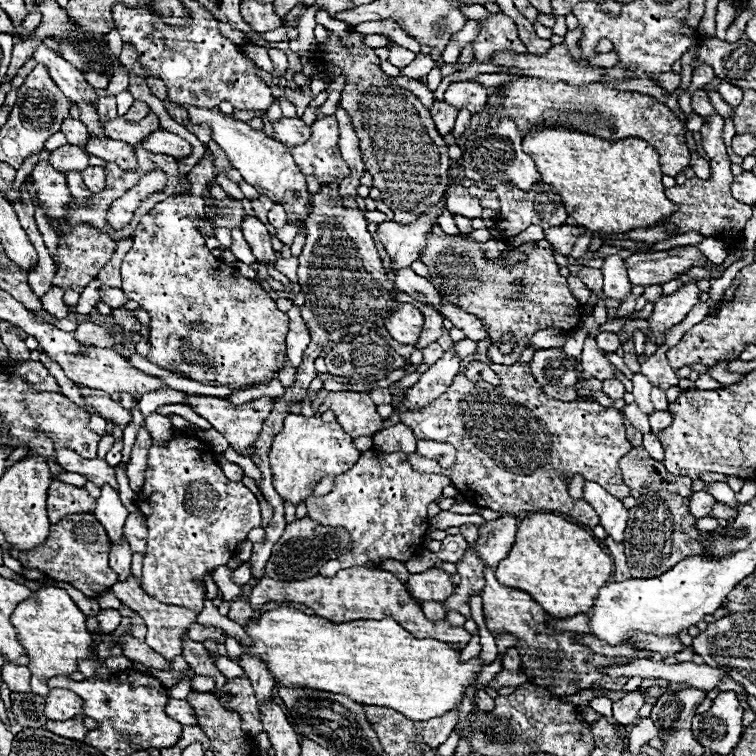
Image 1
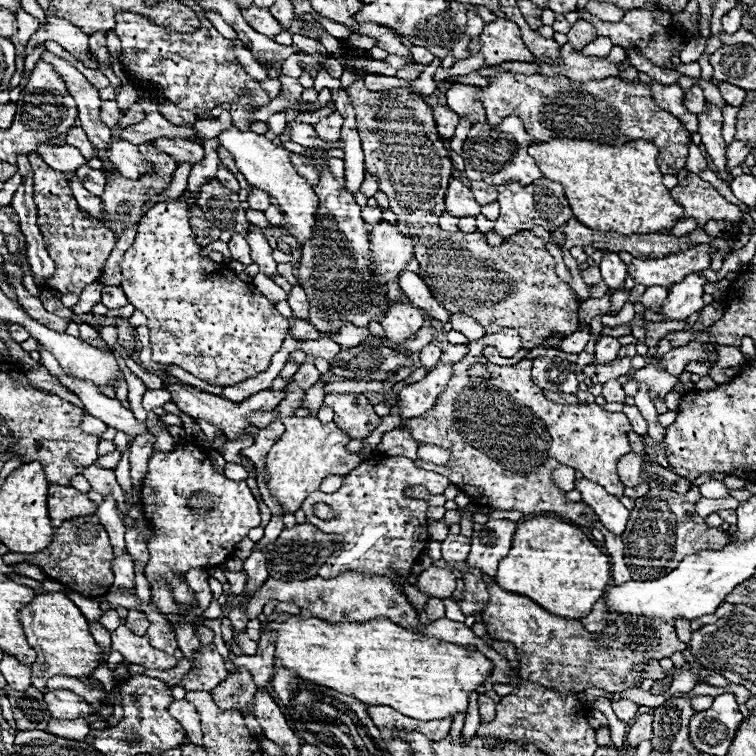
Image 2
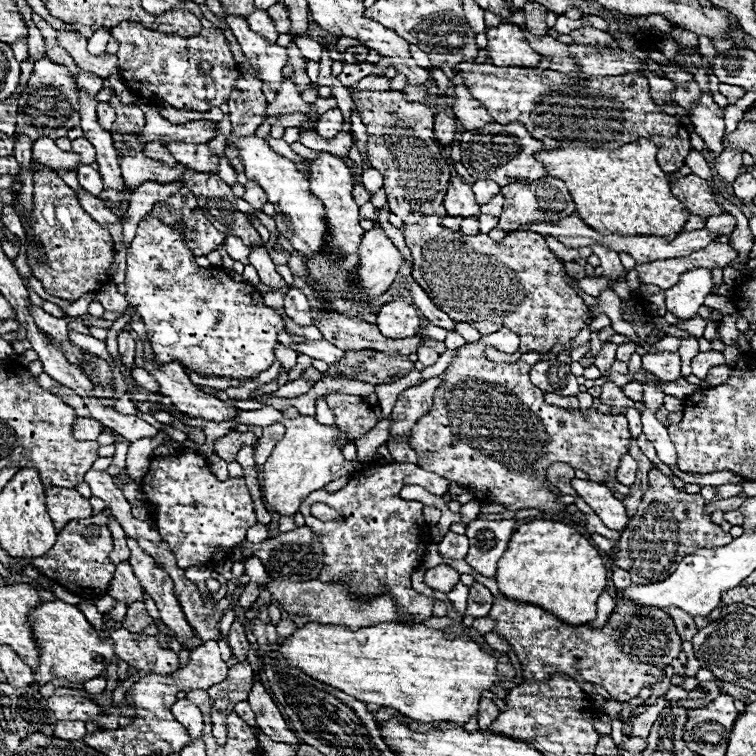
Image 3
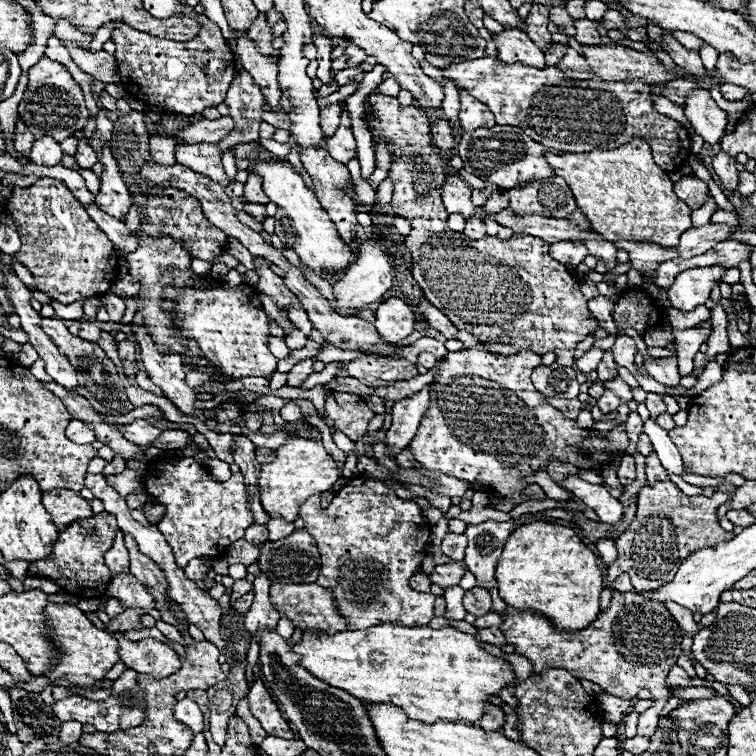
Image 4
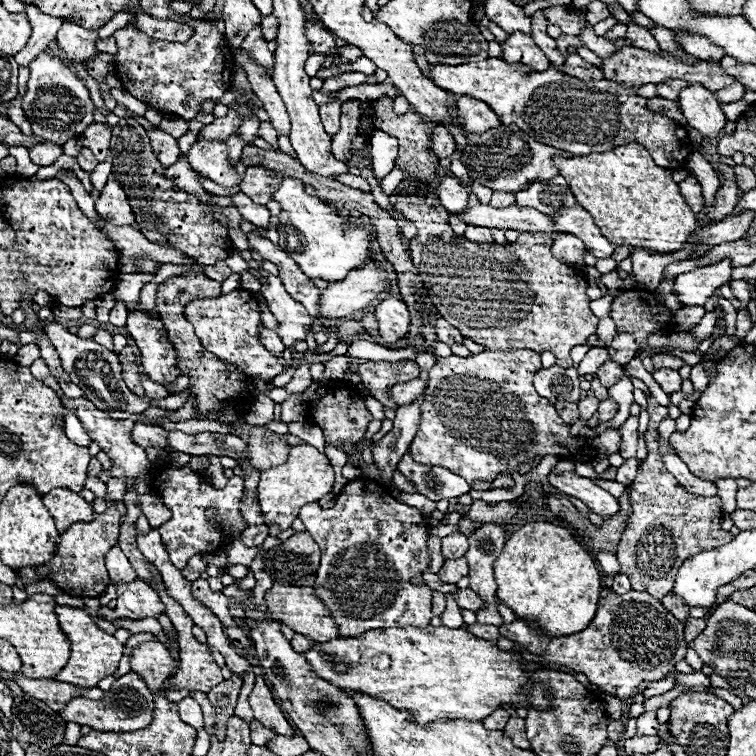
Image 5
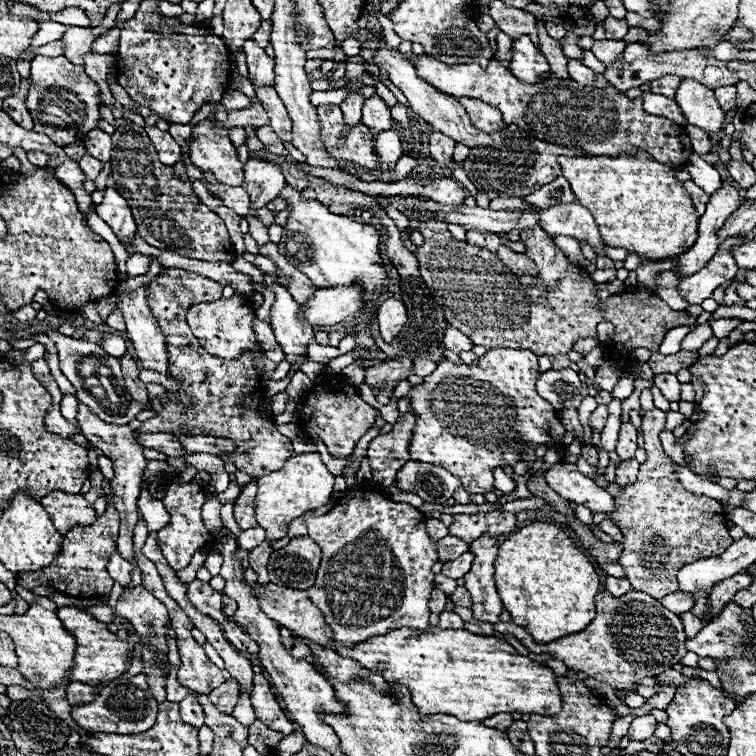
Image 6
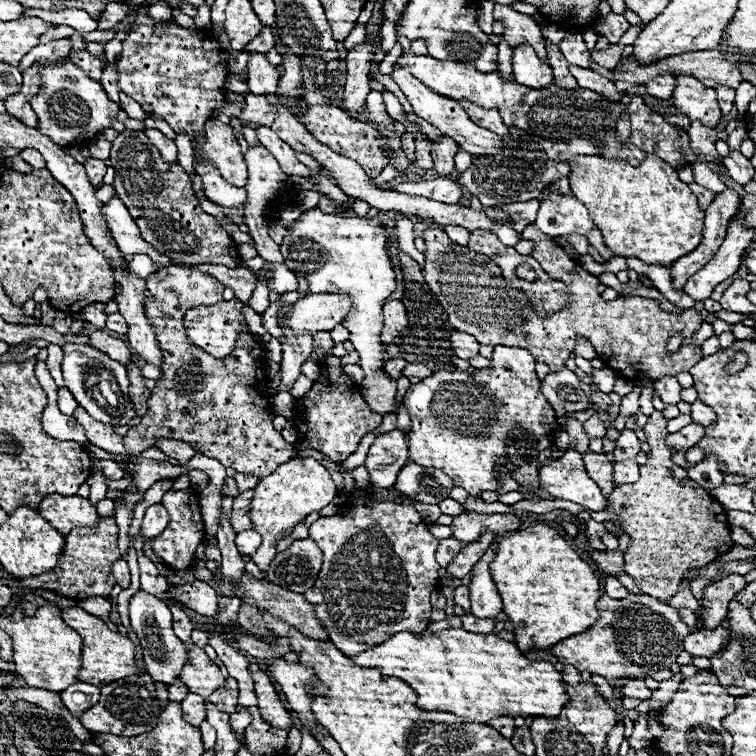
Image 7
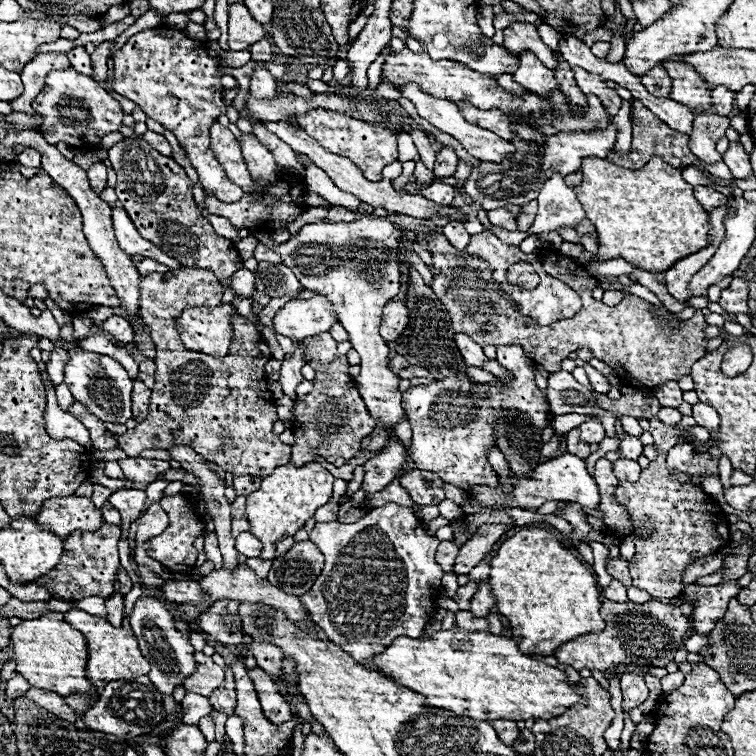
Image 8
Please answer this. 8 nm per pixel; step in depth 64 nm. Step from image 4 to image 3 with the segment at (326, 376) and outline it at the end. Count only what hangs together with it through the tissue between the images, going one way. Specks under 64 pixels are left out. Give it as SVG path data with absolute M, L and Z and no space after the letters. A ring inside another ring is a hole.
M300 378L300 380L294 380L294 382L288 382L284 386L280 386L276 392L272 392L272 396L280 396L280 398L296 398L296 396L302 396L310 390L310 386L314 386L314 380L310 378Z

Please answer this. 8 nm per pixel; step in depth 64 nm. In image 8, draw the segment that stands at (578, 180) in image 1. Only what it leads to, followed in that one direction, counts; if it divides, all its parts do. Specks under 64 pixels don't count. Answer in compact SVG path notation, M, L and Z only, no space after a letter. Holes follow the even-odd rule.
M586 158L582 166L582 184L574 188L578 200L584 206L586 218L598 228L598 253L591 254L581 245L564 241L559 252L573 258L580 264L594 260L598 262L608 262L608 260L626 260L634 268L646 270L646 272L666 272L672 264L678 260L696 254L710 244L708 230L710 230L710 220L708 212L698 204L698 200L692 196L692 186L682 178L680 168L672 168L660 158L652 158L644 168L640 170L628 170L620 168L608 160L596 160L596 158Z

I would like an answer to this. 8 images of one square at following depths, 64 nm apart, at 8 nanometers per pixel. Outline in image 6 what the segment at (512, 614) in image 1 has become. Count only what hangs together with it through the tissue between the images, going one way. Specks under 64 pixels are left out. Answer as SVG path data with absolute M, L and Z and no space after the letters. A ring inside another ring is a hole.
M602 590L602 592L598 592L596 598L598 598L598 612L596 612L596 618L590 622L590 626L586 630L578 632L578 634L564 636L564 638L550 642L550 644L536 644L530 638L530 634L524 628L516 626L514 622L496 622L494 628L496 628L496 632L516 636L530 652L552 654L554 660L564 662L574 672L584 672L590 678L596 678L600 682L608 682L612 688L620 690L620 692L630 692L644 678L656 678L660 672L672 668L686 654L686 648L684 648L686 634L684 634L684 628L682 628L682 620L678 618L678 614L666 610L658 600L652 600L652 596L632 590L632 592L628 592L620 598L614 598L606 590Z

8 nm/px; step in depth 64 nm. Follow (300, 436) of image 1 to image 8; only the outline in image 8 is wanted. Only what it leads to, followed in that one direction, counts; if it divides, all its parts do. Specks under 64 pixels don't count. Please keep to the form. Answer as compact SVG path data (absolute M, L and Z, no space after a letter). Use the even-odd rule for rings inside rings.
M318 462L306 466L280 466L272 474L264 476L260 490L252 492L246 500L246 516L250 520L250 532L264 544L260 558L270 560L274 558L276 544L282 538L294 536L304 524L314 516L314 512L324 506L332 494L334 476L322 468Z

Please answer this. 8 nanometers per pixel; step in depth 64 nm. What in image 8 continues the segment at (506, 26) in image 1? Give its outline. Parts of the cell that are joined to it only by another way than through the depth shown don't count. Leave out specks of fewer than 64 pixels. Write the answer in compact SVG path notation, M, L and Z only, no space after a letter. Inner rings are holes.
M524 52L518 56L520 66L514 72L514 80L522 84L526 90L538 94L538 96L550 96L554 90L560 90L560 86L554 80L554 70L544 68L536 56L530 52Z

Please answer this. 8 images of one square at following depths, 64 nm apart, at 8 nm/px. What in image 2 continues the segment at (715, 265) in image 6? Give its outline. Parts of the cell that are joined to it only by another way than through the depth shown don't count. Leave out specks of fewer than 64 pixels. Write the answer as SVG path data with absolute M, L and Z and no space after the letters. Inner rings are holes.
M692 272L682 282L674 284L668 290L668 298L664 302L662 314L668 320L686 320L690 314L700 312L704 308L702 294L706 282L708 280L700 272Z

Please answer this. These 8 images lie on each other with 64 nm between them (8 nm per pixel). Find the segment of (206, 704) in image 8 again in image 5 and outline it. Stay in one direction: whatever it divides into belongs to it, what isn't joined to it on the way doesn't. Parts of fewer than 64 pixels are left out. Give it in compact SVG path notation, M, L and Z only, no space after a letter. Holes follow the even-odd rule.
M190 696L188 698L184 698L182 702L180 702L180 718L182 718L182 722L186 722L186 724L190 724L190 726L194 726L196 730L200 730L200 728L204 728L204 720L202 720L202 710L200 710L200 704L196 702L196 700L192 700Z

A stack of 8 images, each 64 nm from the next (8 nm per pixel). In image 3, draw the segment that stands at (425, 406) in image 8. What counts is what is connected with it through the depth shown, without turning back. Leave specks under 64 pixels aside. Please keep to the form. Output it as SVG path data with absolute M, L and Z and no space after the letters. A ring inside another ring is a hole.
M478 342L464 344L458 348L454 360L444 370L442 386L436 388L434 406L426 416L422 416L416 426L412 428L410 446L418 454L420 468L424 464L436 464L442 468L450 468L452 474L458 476L458 484L480 498L490 500L494 504L504 504L508 510L524 510L524 508L538 508L544 512L562 512L566 506L558 504L560 496L554 496L550 490L544 488L546 468L554 462L566 462L576 470L584 470L590 480L606 482L610 476L616 474L620 456L630 448L630 432L628 420L624 414L610 416L600 414L598 410L590 408L586 418L582 412L570 412L558 406L550 406L544 402L544 392L540 392L530 382L532 364L518 360L512 364L496 364L490 362Z

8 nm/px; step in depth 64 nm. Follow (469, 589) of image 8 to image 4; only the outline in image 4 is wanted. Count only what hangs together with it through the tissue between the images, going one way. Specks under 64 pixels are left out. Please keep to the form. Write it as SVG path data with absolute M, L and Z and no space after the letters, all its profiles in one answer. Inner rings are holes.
M476 586L472 590L466 590L464 592L464 598L462 598L462 604L468 612L476 614L476 616L482 616L486 612L492 610L492 600L490 600L490 592Z

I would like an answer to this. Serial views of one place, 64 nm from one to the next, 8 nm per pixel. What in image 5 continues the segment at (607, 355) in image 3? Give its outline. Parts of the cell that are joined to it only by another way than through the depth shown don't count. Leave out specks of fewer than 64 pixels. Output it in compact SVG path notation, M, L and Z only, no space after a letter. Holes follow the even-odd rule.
M612 360L604 362L604 364L598 368L598 372L596 372L596 378L600 380L600 384L602 384L604 388L614 386L622 376L624 376L624 368L622 368L620 364L612 362Z

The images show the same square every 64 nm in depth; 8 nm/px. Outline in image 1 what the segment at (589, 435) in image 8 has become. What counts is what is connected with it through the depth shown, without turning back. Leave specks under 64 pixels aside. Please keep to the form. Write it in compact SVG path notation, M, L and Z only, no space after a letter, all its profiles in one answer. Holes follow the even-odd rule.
M612 378L612 380L604 380L602 382L602 390L608 394L608 398L612 400L622 400L624 396L624 386L618 378Z

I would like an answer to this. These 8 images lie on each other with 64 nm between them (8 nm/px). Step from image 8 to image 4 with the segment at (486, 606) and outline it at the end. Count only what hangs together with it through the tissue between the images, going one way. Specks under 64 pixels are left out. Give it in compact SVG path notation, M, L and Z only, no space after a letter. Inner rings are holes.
M512 520L508 522L482 522L482 524L470 524L466 528L468 546L464 562L468 570L476 576L476 586L492 590L496 586L494 580L494 568L496 560L512 532ZM490 610L488 614L480 616L480 618L474 622L474 626L476 626L476 628L486 628L486 626L500 626L500 622L502 622L500 614L496 614L494 610Z

